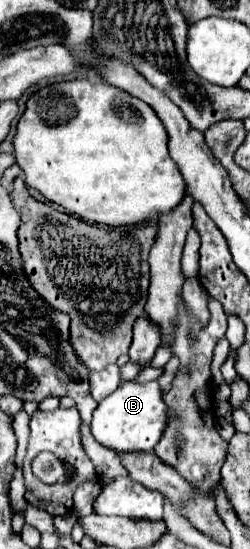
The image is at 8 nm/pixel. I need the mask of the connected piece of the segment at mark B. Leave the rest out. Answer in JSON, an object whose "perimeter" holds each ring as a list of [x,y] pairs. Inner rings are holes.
{"perimeter":[[[121,382],[119,388],[109,394],[105,400],[99,402],[97,410],[93,412],[93,422],[91,422],[91,434],[99,444],[105,448],[113,448],[117,452],[149,452],[155,448],[155,444],[163,436],[163,428],[167,428],[167,404],[163,400],[163,390],[159,388],[157,382]]]}

